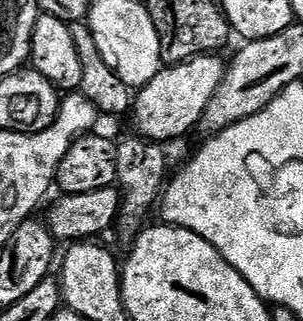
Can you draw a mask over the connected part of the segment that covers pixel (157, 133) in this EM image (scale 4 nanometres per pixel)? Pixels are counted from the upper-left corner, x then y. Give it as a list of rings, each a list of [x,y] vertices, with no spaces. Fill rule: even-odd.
[[[200,54],[190,62],[166,65],[146,86],[136,91],[131,115],[144,137],[162,144],[169,144],[172,138],[196,131],[201,117],[225,79],[226,63],[221,63],[213,54]]]

